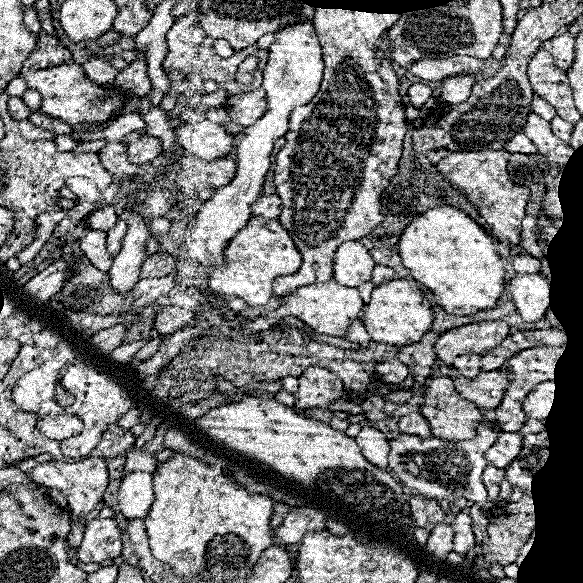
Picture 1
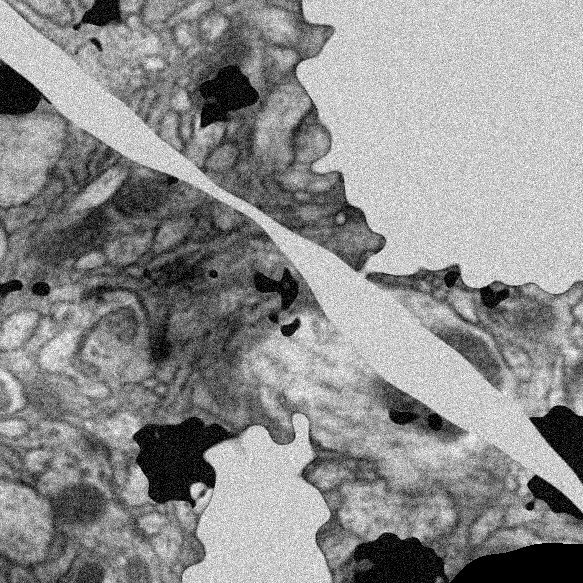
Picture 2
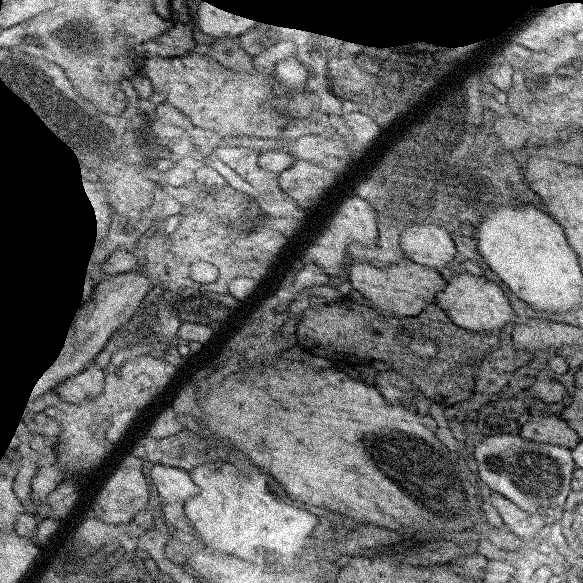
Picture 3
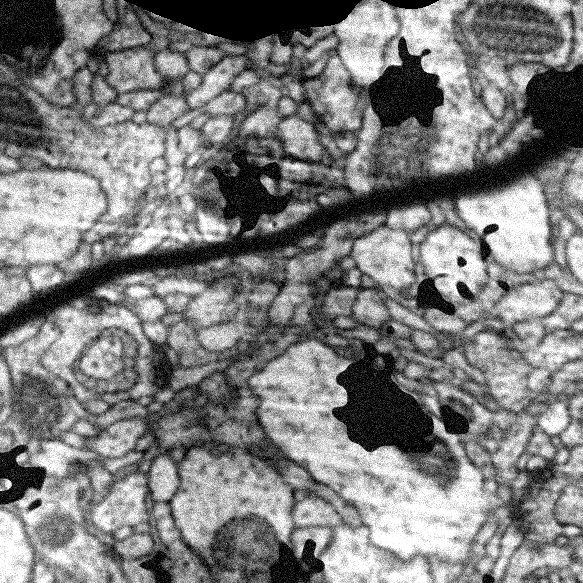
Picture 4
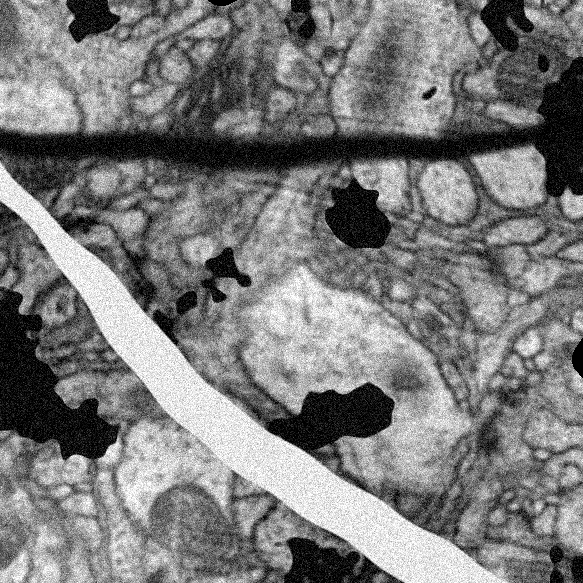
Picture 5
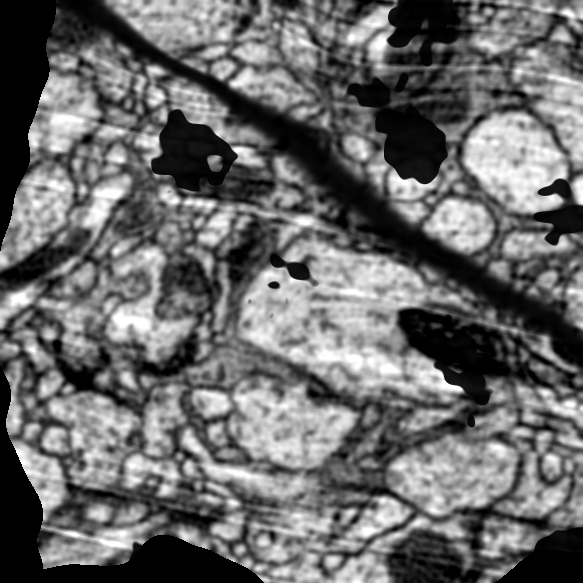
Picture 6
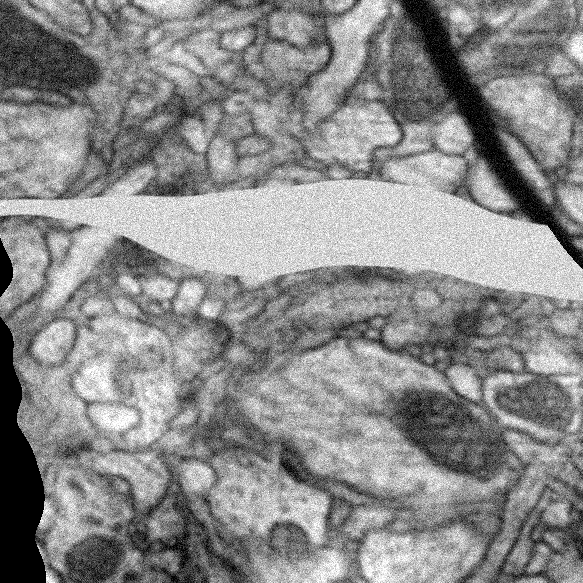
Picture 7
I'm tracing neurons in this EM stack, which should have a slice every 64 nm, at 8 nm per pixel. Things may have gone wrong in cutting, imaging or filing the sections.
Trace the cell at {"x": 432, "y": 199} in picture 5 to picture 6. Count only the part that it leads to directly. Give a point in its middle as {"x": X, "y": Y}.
{"x": 466, "y": 228}

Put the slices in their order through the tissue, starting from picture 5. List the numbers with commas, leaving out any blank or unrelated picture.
5, 4, 2, 1, 7, 3, 6

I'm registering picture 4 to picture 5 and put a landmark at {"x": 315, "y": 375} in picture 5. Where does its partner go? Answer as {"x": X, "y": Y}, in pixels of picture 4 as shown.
{"x": 337, "y": 441}

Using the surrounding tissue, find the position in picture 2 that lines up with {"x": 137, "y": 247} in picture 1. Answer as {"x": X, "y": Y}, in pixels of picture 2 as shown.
{"x": 206, "y": 133}

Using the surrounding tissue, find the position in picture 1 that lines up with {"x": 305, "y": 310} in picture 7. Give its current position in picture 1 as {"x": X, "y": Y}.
{"x": 221, "y": 357}

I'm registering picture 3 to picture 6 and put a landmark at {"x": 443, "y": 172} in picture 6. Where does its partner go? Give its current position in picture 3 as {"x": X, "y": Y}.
{"x": 457, "y": 246}

